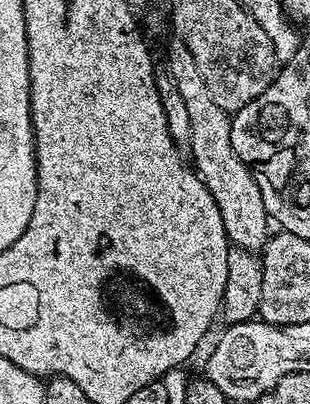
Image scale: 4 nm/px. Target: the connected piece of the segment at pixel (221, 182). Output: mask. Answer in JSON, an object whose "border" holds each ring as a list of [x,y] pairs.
{"border":[[[172,40],[169,44],[166,74],[186,104],[186,113],[190,118],[190,144],[187,149],[192,153],[191,161],[196,173],[206,184],[210,196],[214,196],[214,204],[218,204],[229,243],[244,250],[263,251],[264,243],[270,237],[270,219],[250,168],[242,164],[238,152],[234,152],[234,144],[230,144],[232,120],[229,111],[214,104],[214,96],[210,96],[202,81],[202,72],[198,72],[198,64],[194,64],[194,56],[190,56],[190,48],[186,48],[184,42]]]}

